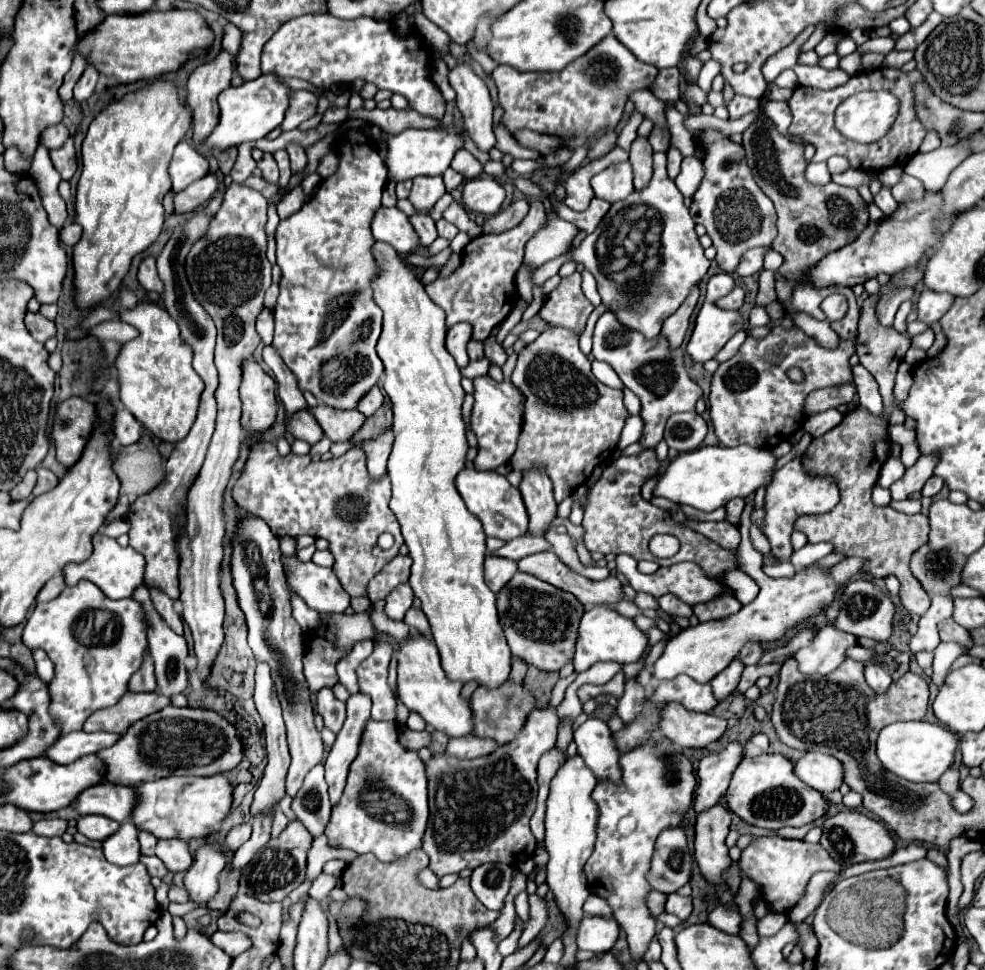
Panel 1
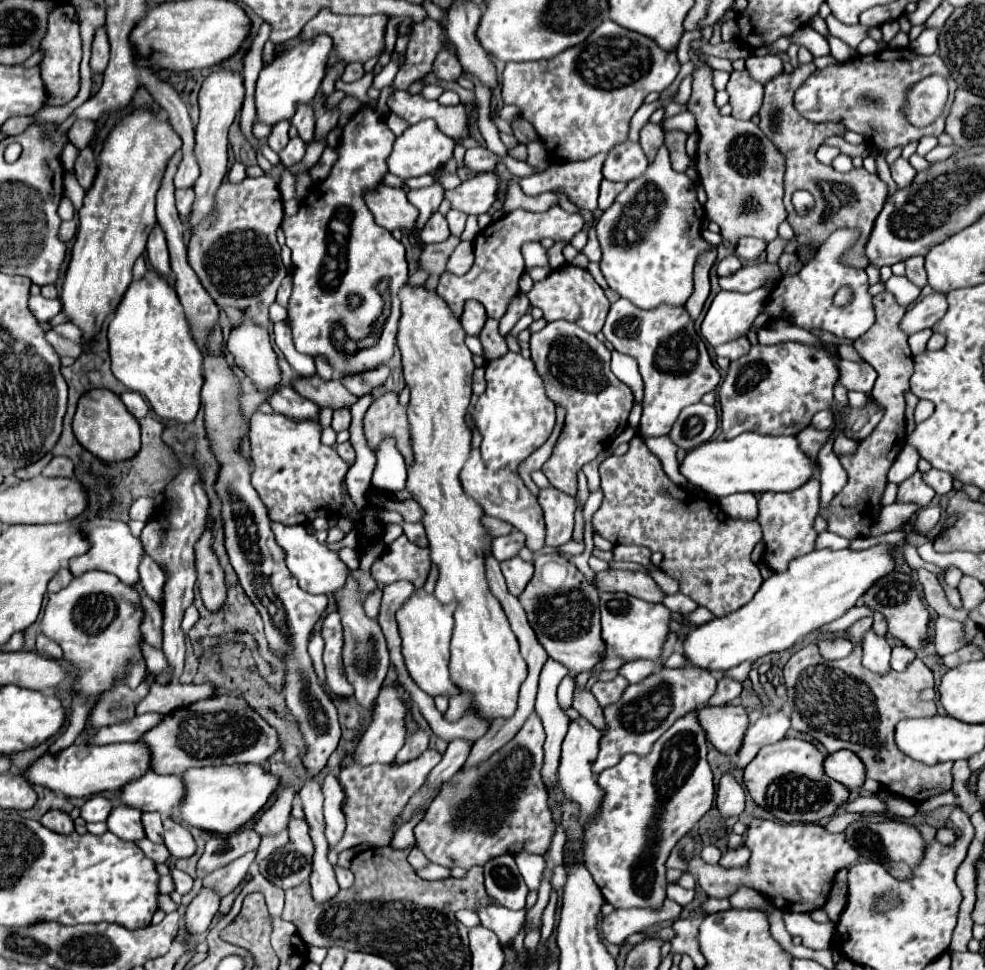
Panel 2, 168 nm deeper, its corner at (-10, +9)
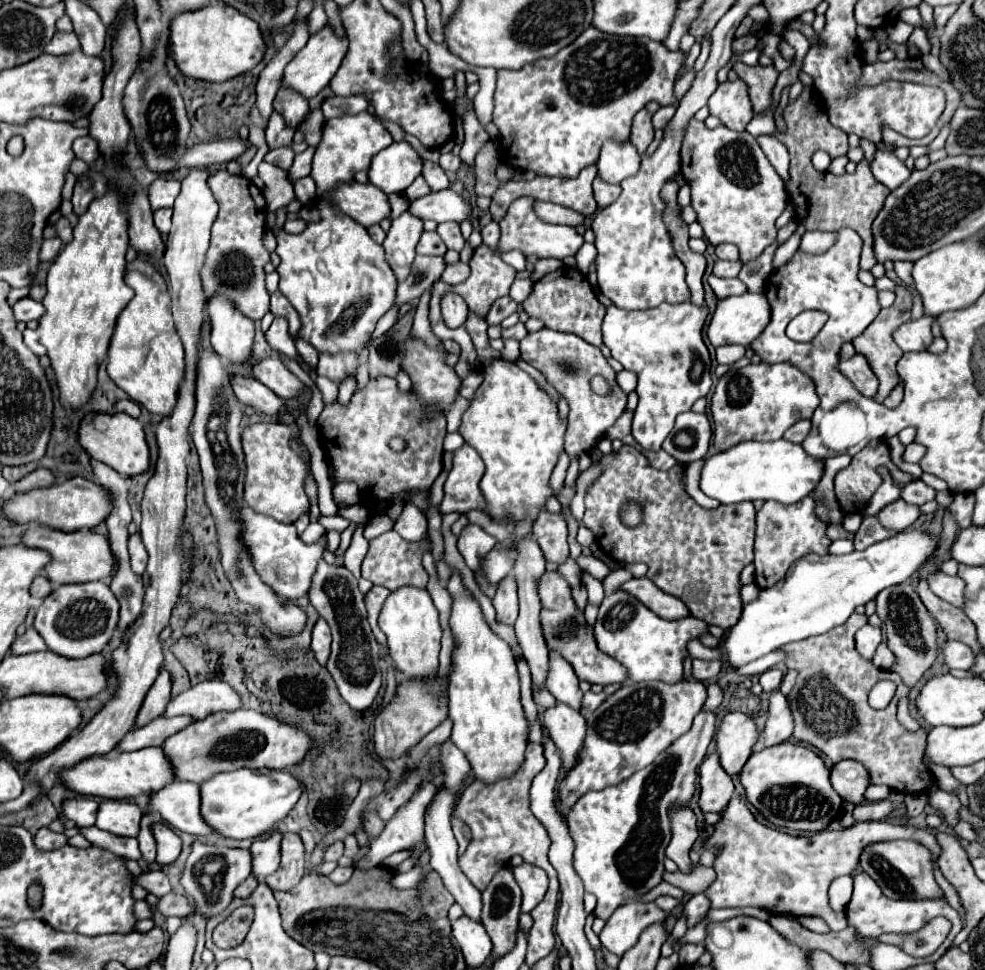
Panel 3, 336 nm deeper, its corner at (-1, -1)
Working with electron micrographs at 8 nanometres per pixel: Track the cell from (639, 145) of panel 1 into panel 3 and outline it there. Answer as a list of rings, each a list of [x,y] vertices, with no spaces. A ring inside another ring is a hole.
[[[647,108],[639,110],[633,118],[633,126],[631,126],[631,142],[637,148],[639,154],[643,154],[647,150],[647,146],[653,140],[653,126],[651,126],[651,114],[647,112]]]

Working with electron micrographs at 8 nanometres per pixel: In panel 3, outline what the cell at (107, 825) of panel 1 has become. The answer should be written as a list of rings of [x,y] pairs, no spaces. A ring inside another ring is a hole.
[[[67,798],[63,802],[63,814],[73,820],[79,828],[83,826],[93,826],[97,818],[97,808],[99,804],[93,798]]]

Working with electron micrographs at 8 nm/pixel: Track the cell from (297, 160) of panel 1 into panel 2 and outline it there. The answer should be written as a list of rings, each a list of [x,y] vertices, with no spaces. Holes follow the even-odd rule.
[[[300,104],[290,122],[296,126],[298,136],[304,140],[304,144],[310,144],[314,138],[314,110],[312,110],[312,106]]]

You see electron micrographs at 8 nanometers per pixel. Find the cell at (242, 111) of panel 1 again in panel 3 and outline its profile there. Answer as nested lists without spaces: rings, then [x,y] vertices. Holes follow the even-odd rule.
[[[329,24],[323,26],[319,32],[315,32],[309,38],[307,46],[303,50],[299,50],[297,56],[287,64],[285,76],[283,76],[283,86],[297,90],[305,98],[317,96],[331,82],[331,78],[337,74],[337,70],[339,70],[339,66],[347,54],[347,48],[349,48],[347,36],[337,36]]]

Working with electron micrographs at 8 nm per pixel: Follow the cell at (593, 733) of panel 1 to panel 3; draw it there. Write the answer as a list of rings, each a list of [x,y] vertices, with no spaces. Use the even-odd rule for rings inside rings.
[[[551,650],[549,658],[551,660],[549,660],[549,670],[547,670],[547,680],[545,680],[547,690],[559,702],[565,702],[573,706],[575,710],[579,710],[583,692],[579,690],[579,678],[573,674],[573,666],[569,666],[569,662],[565,662],[557,654],[557,650]]]

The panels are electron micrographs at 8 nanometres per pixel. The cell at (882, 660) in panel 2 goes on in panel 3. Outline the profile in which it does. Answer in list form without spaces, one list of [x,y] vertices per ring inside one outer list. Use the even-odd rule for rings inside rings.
[[[867,624],[867,626],[859,628],[859,632],[855,634],[857,652],[859,652],[863,658],[867,658],[867,660],[873,658],[879,642],[881,642],[881,628],[877,628],[877,626]]]

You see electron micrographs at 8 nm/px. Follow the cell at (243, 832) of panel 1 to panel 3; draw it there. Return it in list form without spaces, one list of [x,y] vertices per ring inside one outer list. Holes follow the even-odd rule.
[[[201,842],[193,844],[193,852],[185,862],[185,870],[181,874],[181,886],[189,898],[193,898],[197,912],[209,920],[221,914],[233,900],[235,888],[251,874],[251,854],[249,850],[225,848],[225,846],[207,846]]]

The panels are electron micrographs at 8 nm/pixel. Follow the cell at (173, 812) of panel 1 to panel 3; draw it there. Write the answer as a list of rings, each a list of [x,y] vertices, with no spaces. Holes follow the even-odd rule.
[[[233,770],[221,772],[201,784],[201,814],[219,834],[235,840],[257,838],[271,832],[293,810],[303,794],[303,782],[285,770]]]

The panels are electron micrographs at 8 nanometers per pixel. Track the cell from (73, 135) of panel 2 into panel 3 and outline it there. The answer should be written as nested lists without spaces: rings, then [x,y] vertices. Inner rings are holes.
[[[91,136],[77,138],[77,140],[73,142],[73,152],[75,152],[77,158],[81,158],[81,160],[87,162],[87,164],[93,164],[93,162],[99,158],[97,142],[95,142]]]

